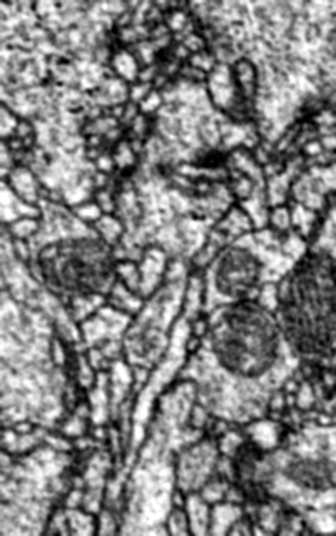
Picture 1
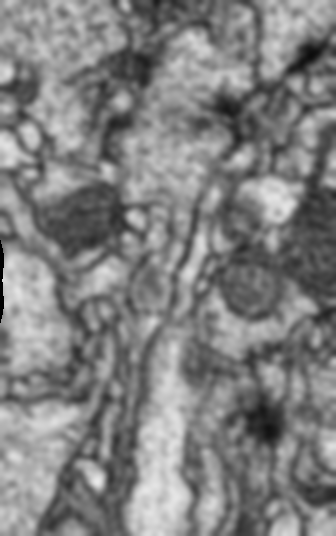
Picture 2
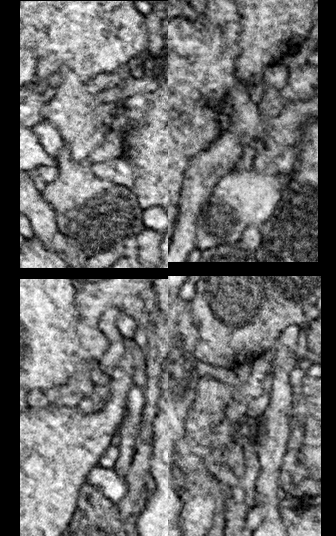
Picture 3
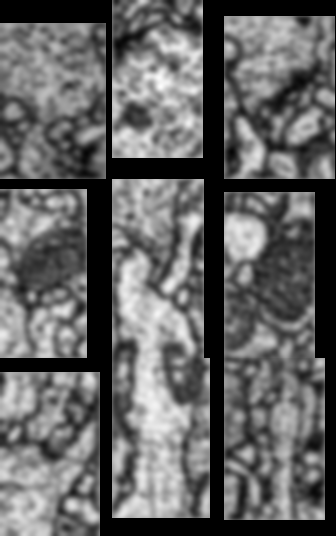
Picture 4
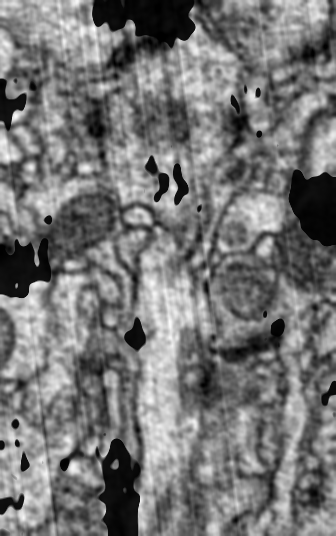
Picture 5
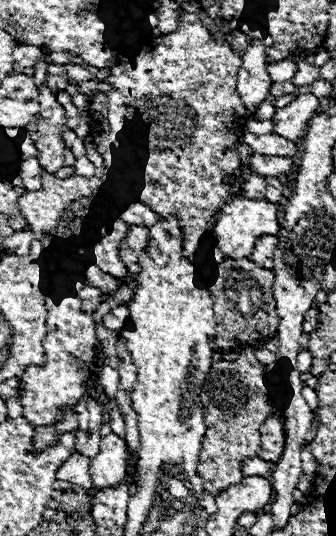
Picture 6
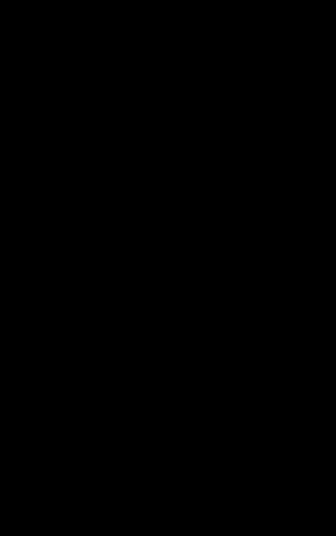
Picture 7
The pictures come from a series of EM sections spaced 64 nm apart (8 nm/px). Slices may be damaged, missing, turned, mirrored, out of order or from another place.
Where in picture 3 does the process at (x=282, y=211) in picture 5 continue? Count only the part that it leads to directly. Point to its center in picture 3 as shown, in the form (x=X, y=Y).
(x=242, y=199)

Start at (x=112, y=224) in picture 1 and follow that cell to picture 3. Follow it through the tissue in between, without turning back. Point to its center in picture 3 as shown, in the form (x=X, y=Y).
(x=119, y=172)

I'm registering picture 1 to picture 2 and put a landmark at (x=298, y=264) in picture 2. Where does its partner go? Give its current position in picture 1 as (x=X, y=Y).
(x=290, y=323)

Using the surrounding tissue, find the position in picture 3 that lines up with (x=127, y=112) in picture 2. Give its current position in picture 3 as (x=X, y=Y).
(x=146, y=113)

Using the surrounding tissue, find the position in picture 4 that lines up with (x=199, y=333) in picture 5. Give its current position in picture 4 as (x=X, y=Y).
(x=181, y=351)

